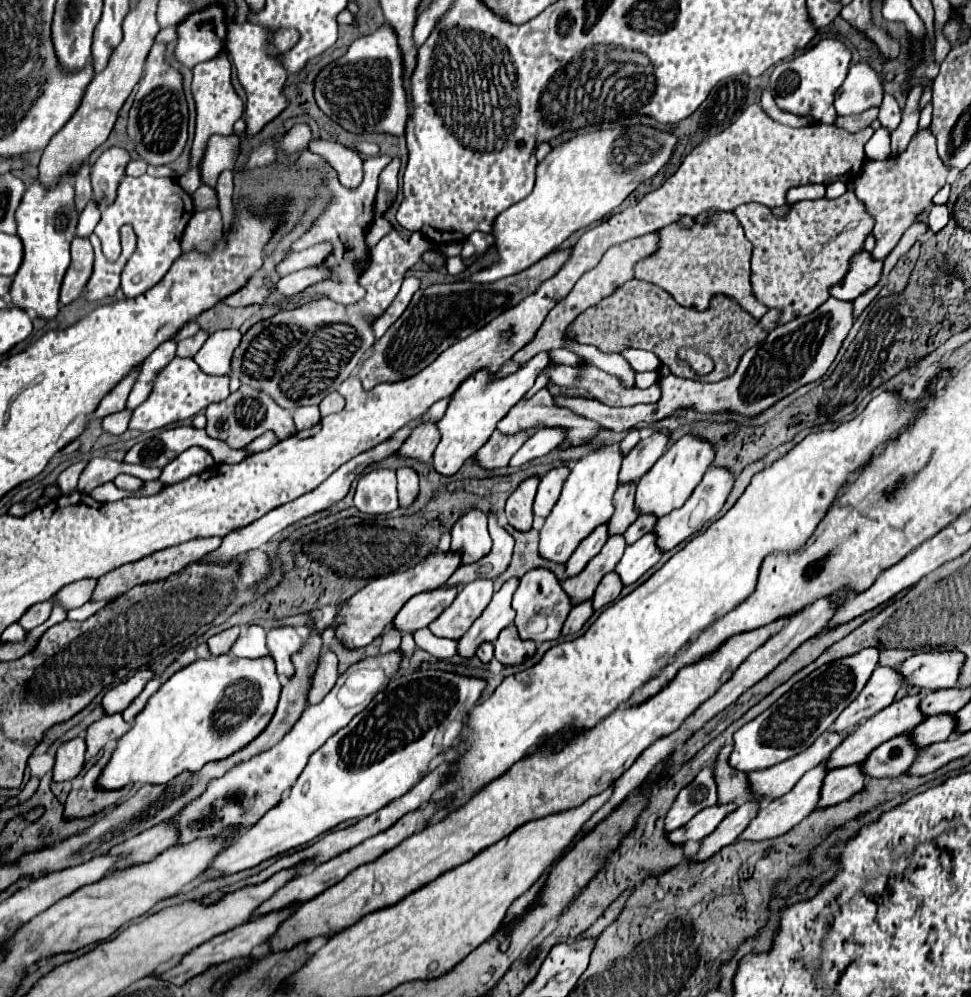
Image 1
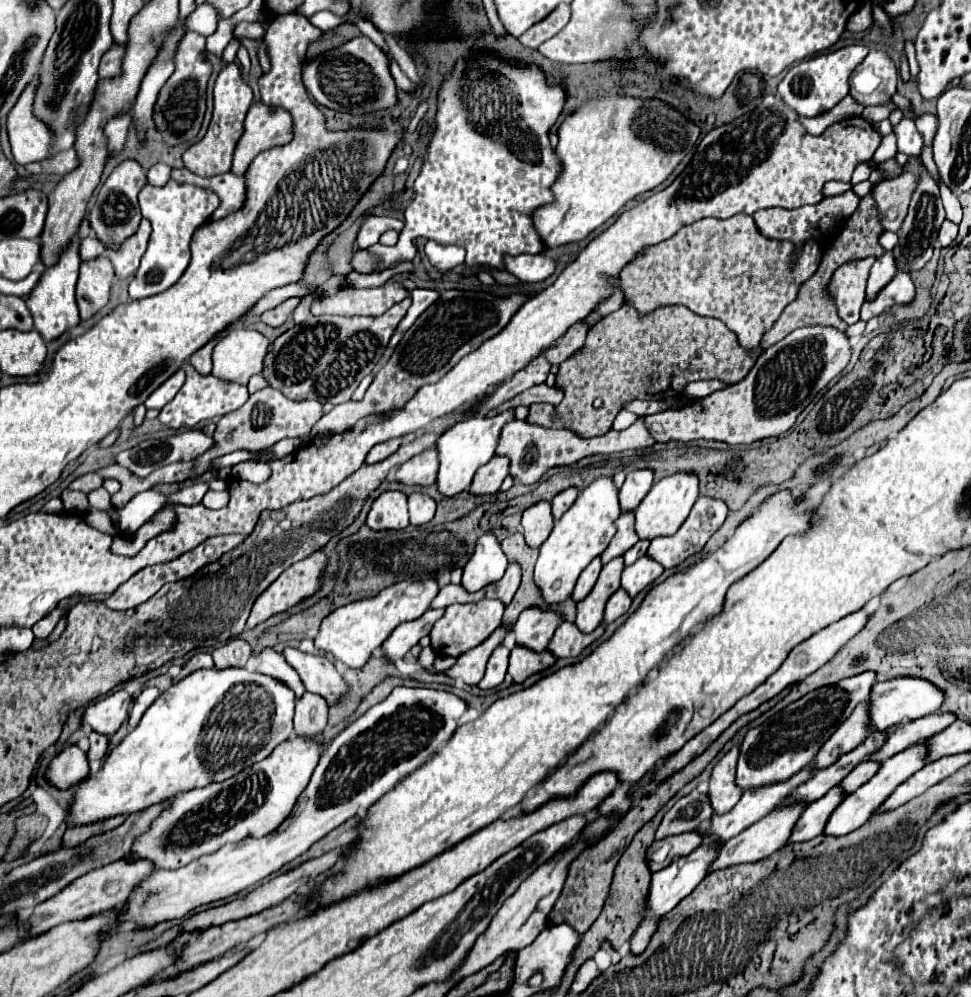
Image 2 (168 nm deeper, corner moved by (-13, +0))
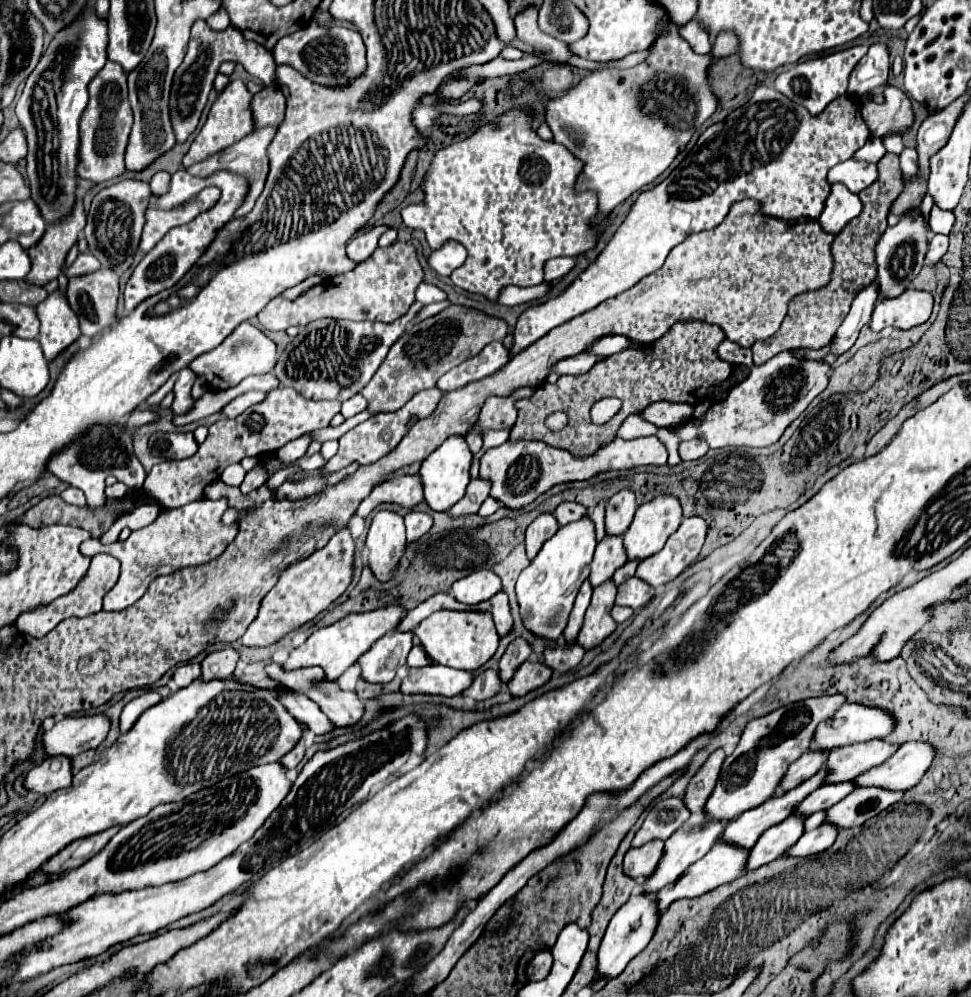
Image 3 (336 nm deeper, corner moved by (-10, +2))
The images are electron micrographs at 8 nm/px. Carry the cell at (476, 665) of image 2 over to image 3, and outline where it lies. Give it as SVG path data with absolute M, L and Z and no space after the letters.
M430 663L420 669L410 669L408 677L402 681L400 691L404 693L436 693L452 697L462 693L474 681L474 671L458 671L454 667L442 667Z

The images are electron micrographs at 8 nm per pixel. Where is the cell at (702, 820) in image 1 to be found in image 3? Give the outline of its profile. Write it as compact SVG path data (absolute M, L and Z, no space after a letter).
M650 841L642 847L632 847L624 857L624 873L634 879L644 879L658 867L658 859L662 857L662 841Z

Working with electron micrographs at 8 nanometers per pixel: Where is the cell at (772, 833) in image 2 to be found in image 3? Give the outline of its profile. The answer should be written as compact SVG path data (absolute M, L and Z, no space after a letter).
M716 843L700 861L696 861L694 865L690 865L686 869L686 875L682 875L676 885L670 883L666 887L662 887L662 891L658 891L658 909L660 913L666 911L666 907L676 901L676 899L692 899L692 897L700 897L708 891L712 891L714 887L718 885L724 885L724 883L730 883L732 879L740 877L742 873L746 871L746 847L732 847L732 843Z

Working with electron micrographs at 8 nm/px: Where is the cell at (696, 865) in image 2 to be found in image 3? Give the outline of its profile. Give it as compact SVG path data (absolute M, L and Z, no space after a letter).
M632 893L630 899L616 911L616 915L610 919L610 925L606 929L606 935L602 939L600 951L598 951L598 975L606 977L616 977L620 975L626 965L650 943L654 937L654 931L658 927L658 899L656 895L642 895L642 893Z

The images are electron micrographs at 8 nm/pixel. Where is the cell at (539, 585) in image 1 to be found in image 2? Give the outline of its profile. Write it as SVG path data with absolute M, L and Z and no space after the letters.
M537 607L525 609L513 627L517 645L527 647L535 653L545 651L559 623L561 623L561 617L555 615L551 609L547 611L541 611Z

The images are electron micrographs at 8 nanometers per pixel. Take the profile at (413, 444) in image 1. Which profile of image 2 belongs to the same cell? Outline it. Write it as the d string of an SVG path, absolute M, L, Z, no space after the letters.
M429 449L427 453L419 453L409 463L401 465L395 473L395 481L403 485L419 485L429 487L437 477L437 449Z

